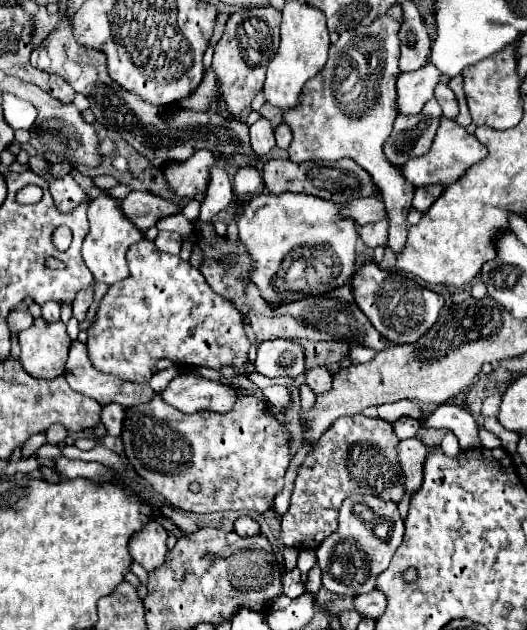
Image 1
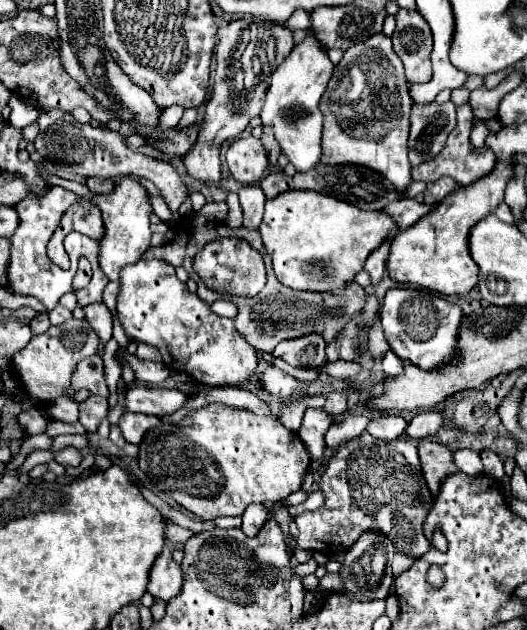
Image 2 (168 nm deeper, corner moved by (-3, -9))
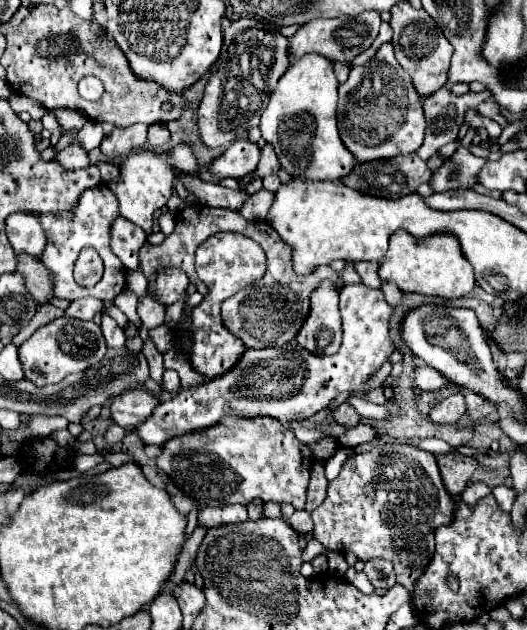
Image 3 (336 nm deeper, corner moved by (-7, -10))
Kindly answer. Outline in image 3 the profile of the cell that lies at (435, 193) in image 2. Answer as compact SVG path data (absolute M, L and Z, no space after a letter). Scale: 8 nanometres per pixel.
M460 146L452 158L434 172L430 180L430 188L434 192L446 192L456 188L472 188L476 184L478 170L486 164L486 158L478 158L470 154L468 148Z

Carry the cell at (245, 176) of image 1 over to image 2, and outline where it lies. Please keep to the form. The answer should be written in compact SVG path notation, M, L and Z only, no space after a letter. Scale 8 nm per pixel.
M246 137L246 139L236 139L226 153L226 161L230 167L230 173L234 175L236 181L242 185L248 183L258 183L268 167L268 157L266 149L260 139L256 137Z

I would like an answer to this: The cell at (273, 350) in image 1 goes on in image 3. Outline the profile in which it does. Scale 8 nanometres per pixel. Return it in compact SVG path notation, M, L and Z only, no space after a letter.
M324 282L312 292L312 308L296 342L310 354L326 356L340 348L342 322L338 314L338 292L332 282Z

